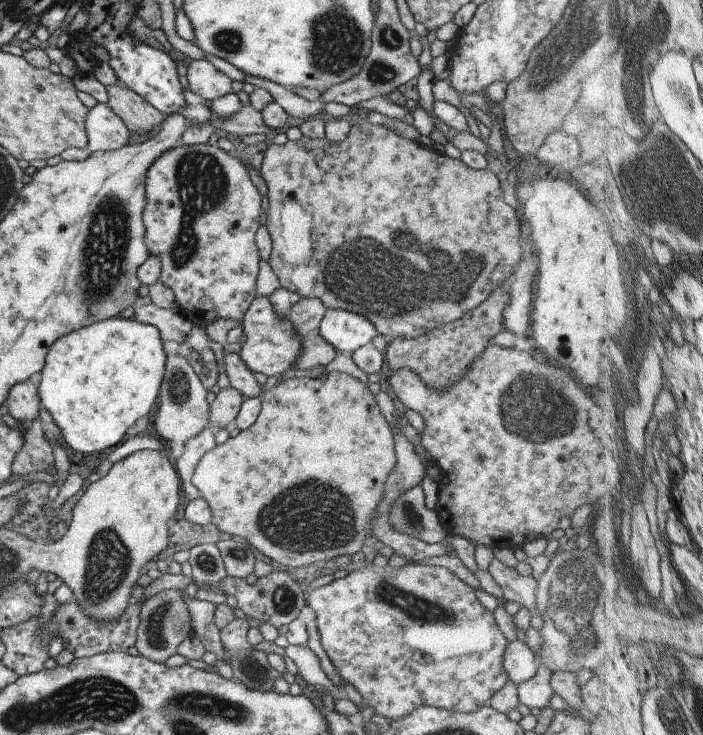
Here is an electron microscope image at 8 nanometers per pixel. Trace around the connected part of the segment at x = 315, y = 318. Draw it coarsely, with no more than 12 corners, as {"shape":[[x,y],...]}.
{"shape":[[302,297],[288,318],[298,337],[318,331],[326,309],[316,297]]}

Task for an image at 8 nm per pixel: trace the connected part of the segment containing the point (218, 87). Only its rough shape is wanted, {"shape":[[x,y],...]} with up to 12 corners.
{"shape":[[190,60],[189,89],[207,101],[232,93],[232,81],[206,60]]}

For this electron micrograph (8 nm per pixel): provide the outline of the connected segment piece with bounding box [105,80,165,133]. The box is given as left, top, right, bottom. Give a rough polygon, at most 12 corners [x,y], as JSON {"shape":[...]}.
{"shape":[[124,83],[105,87],[106,105],[130,133],[157,130],[165,115]]}

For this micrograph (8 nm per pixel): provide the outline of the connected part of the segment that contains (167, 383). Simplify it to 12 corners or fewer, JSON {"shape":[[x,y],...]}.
{"shape":[[176,352],[151,423],[187,443],[210,424],[210,392]]}

